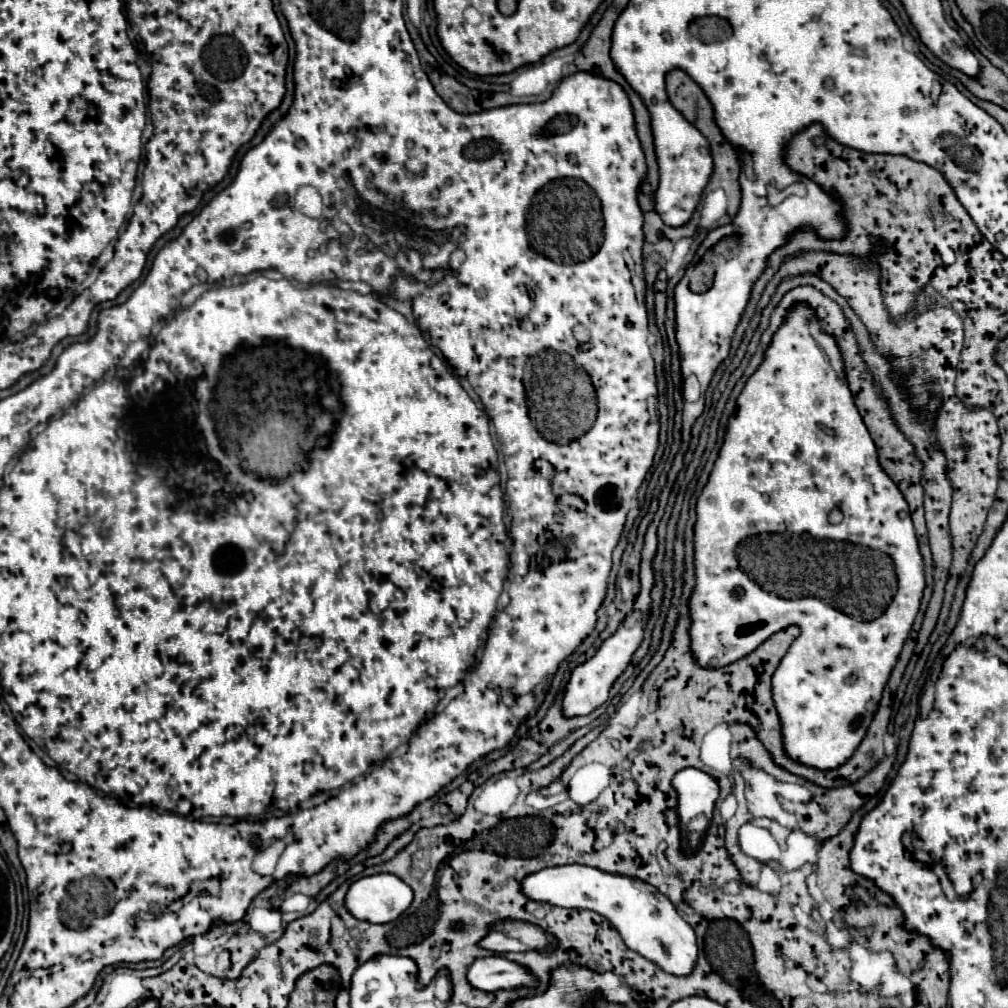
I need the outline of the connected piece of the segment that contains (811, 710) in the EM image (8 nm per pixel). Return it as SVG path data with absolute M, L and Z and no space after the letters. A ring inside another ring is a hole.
M798 304L798 306L794 306L794 308L792 308L792 310L790 310L790 314L788 314L788 318L786 318L786 322L784 322L784 324L782 324L782 326L780 326L780 330L778 330L778 332L776 332L776 334L774 334L774 338L772 338L772 344L770 344L770 348L768 348L768 350L766 350L766 358L764 358L764 362L762 362L762 364L760 364L760 368L758 368L758 370L756 370L756 372L754 372L754 374L752 374L752 378L750 378L750 380L748 380L748 382L746 382L746 386L744 386L744 390L742 390L742 394L740 394L740 398L738 398L738 399L737 399L737 411L736 411L736 414L735 414L735 418L730 418L730 419L729 419L729 422L728 422L728 432L726 432L726 438L724 438L724 444L722 444L722 450L720 450L720 456L718 456L718 460L716 460L716 464L714 464L714 470L712 470L712 474L710 474L710 480L708 480L708 484L706 484L706 486L704 486L704 490L702 490L702 494L700 494L700 498L698 498L698 504L696 504L696 514L698 514L698 520L696 520L696 526L694 526L694 546L696 546L696 554L694 554L694 564L696 564L696 588L694 588L694 592L692 592L692 598L690 598L690 616L692 616L692 628L690 628L690 638L692 638L692 652L694 652L694 656L696 656L696 660L698 660L698 664L700 664L700 666L704 666L704 668L720 668L720 666L728 666L728 664L732 664L732 662L736 662L736 660L740 660L740 658L744 658L744 656L746 656L746 654L750 654L750 650L756 650L756 648L758 648L758 644L762 644L762 640L766 640L766 636L770 636L770 634L774 634L774 632L780 632L780 628L786 628L786 626L792 626L792 624L794 624L794 626L798 626L798 628L800 628L800 635L799 635L799 636L798 636L798 637L797 637L797 638L796 638L796 639L795 639L795 640L794 640L794 642L792 642L792 645L791 645L791 646L790 646L790 650L788 650L788 652L786 652L786 656L784 656L784 658L782 658L782 662L780 662L780 666L778 666L778 668L776 668L776 671L775 671L775 672L774 672L774 675L773 675L773 676L772 676L772 697L773 697L773 700L774 700L774 705L775 705L775 708L776 708L776 710L778 710L778 714L780 714L780 722L782 722L782 736L784 736L784 748L786 748L786 752L788 752L788 756L790 756L790 758L794 758L794 760L798 760L798 762L802 762L802 764L806 764L806 766L814 766L814 768L818 768L818 770L832 770L832 768L838 768L838 766L842 766L842 764L844 764L844 762L846 762L846 760L848 760L848 758L850 758L850 756L852 756L852 754L854 754L854 750L856 750L856 748L858 748L858 744L860 744L860 742L862 742L862 738L864 738L864 736L866 736L866 730L868 730L868 726L870 726L870 722L872 722L872 718L874 718L874 712L876 712L876 710L874 710L874 708L876 708L876 706L878 706L878 702L880 702L880 698L882 698L882 692L884 692L884 686L886 686L886 682L888 682L888 678L890 678L890 672L892 672L892 668L894 668L894 666L896 666L896 662L898 662L898 656L900 656L900 652L902 652L902 646L904 646L904 642L906 642L906 638L908 638L908 634L910 634L910 630L912 630L912 624L914 624L914 618L916 618L916 614L918 614L918 608L920 608L920 600L922 600L922 597L923 597L923 592L924 592L924 566L923 566L923 558L922 558L922 554L920 554L920 552L918 552L918 540L916 540L916 534L914 534L914 526L912 526L912 520L910 520L910 510L908 510L908 504L906 504L906 500L904 500L904 496L902 496L902 494L900 494L900 490L898 490L898 486L896 486L896 484L894 484L894 482L892 482L892 480L890 480L890 476L888 476L888 474L886 474L886 472L884 472L884 470L882 470L882 468L880 468L880 464L878 464L878 454L876 454L876 446L874 446L874 442L872 442L872 438L870 438L870 434L868 434L868 430L866 430L866 426L864 426L864 422L862 422L862 418L860 418L860 414L858 414L858 410L856 410L856 406L854 406L854 398L852 398L852 394L850 394L850 388L848 388L848 382L846 382L846 374L844 374L844 362L842 362L842 356L840 356L840 350L838 350L838 346L836 346L836 340L834 340L834 338L832 338L832 336L830 336L830 334L826 334L826 332L824 332L824 330L822 330L822 328L820 328L820 322L818 322L818 318L816 318L816 314L814 314L814 310L812 310L812 308L808 308L808 306L806 306L806 304ZM832 508L840 508L840 510L842 510L842 514L844 514L844 520L842 520L842 522L840 522L840 524L830 524L830 522L828 522L828 512L830 512L830 510L832 510ZM858 604L860 604L860 606L862 606L862 608L864 608L864 614L866 614L866 620L872 620L872 621L863 621L863 620L857 620L857 619L854 619L854 618L846 618L846 614L848 614L848 616L858 616Z

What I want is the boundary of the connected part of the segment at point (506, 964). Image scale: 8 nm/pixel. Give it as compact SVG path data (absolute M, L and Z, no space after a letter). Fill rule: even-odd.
M502 956L478 958L468 968L468 982L478 990L512 990L512 988L536 988L538 978L522 964L506 960Z

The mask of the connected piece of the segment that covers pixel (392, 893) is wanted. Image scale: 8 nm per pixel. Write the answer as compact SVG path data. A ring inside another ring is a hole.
M374 874L354 882L346 894L346 908L368 922L392 922L412 902L412 888L394 874Z

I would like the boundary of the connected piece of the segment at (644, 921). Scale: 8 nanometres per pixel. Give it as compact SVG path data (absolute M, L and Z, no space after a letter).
M568 864L544 868L522 880L522 890L530 900L550 902L562 908L586 908L608 918L620 932L626 946L656 962L662 970L688 976L696 964L698 946L692 926L676 912L674 904L654 886L620 874L606 874L592 866Z

